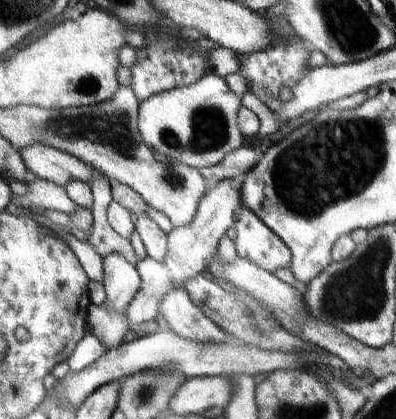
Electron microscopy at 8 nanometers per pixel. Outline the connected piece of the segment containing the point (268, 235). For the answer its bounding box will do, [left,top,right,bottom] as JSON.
[234,205,292,272]

